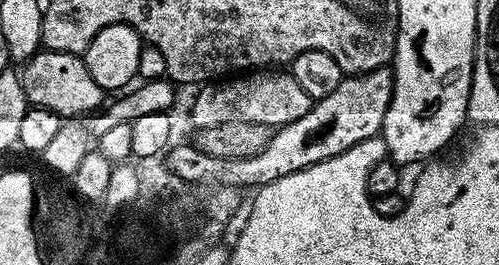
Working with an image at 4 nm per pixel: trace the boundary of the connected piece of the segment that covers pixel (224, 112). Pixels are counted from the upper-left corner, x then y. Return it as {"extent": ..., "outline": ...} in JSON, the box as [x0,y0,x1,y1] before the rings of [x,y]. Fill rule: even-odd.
{"extent":[191,72,312,129],"outline":[[[257,72],[242,77],[239,82],[231,82],[221,86],[223,83],[209,82],[202,85],[192,106],[191,106],[191,122],[196,129],[208,128],[209,126],[227,125],[229,122],[253,122],[254,124],[265,125],[270,128],[278,128],[284,126],[291,121],[304,116],[310,110],[312,101],[305,90],[297,85],[296,80],[290,76],[290,73],[283,72]]]}

